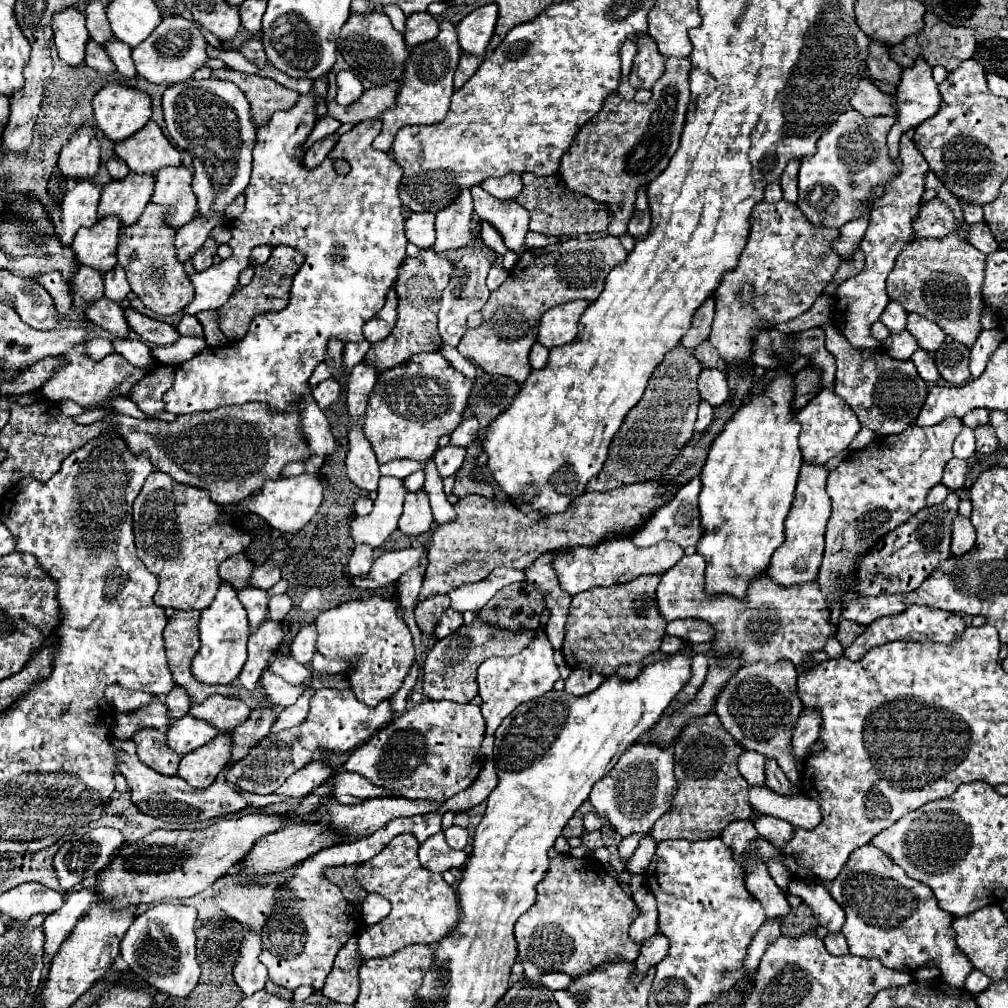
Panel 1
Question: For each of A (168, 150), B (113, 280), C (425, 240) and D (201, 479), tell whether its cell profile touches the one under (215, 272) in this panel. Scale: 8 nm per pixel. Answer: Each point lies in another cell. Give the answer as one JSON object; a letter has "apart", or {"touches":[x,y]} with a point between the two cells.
{"A":"apart","B":"apart","C":{"touches":[404,231]},"D":{"touches":[232,405]}}

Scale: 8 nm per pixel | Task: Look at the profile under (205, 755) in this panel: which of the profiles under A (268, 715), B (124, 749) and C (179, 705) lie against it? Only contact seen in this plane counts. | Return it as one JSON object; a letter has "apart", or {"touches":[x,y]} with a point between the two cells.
{"A":{"touches":[231,749]},"B":{"touches":[197,788]},"C":"apart"}

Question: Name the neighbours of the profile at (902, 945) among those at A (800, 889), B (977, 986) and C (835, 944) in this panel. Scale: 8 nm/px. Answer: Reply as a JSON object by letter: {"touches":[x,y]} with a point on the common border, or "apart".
{"A":{"touches":[837,903]},"B":{"touches":[966,977]},"C":{"touches":[846,941]}}

